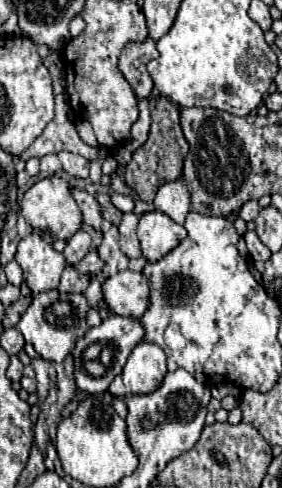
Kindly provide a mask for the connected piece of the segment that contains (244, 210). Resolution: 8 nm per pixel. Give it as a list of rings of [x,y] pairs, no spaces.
[[[249,200],[249,202],[245,202],[245,204],[241,206],[239,216],[241,216],[245,222],[251,222],[251,220],[257,218],[257,212],[259,212],[259,204],[257,204],[257,200]]]

